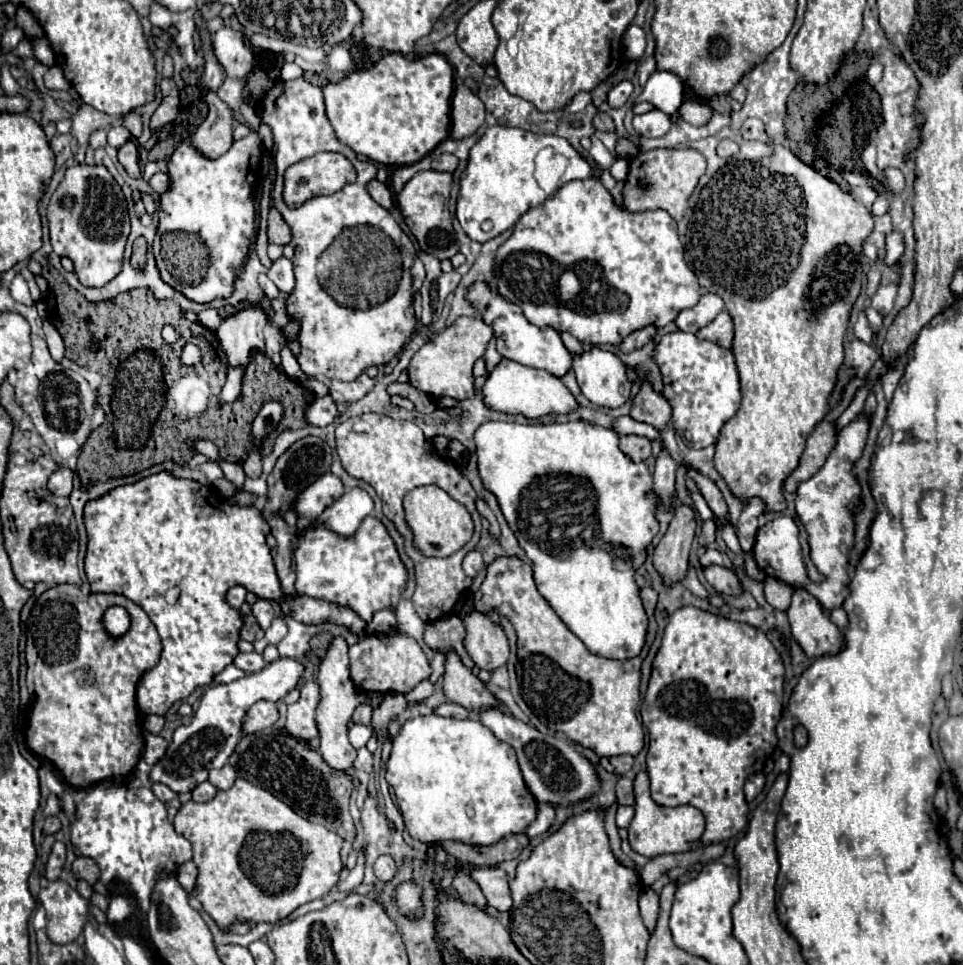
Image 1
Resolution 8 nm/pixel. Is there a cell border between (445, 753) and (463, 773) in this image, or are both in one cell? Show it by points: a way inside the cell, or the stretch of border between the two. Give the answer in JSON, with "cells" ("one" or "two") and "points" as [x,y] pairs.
{"cells":"one","points":[[451,764]]}

